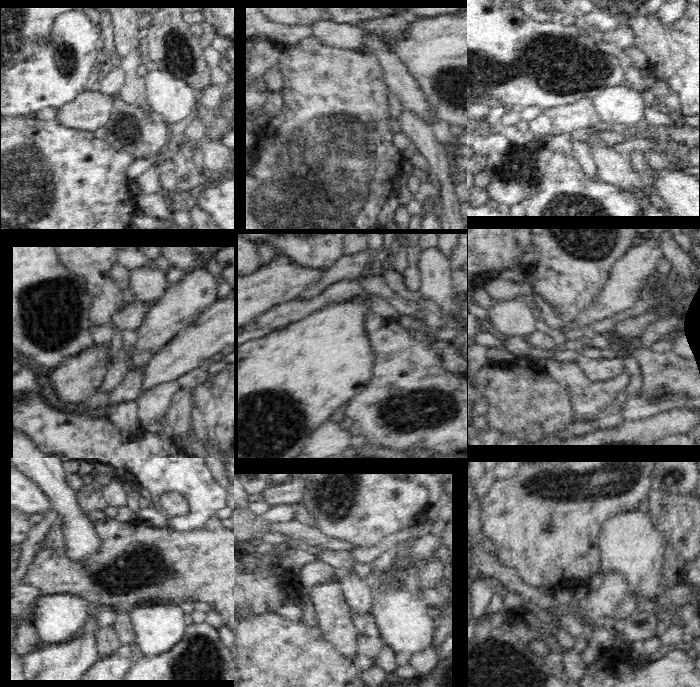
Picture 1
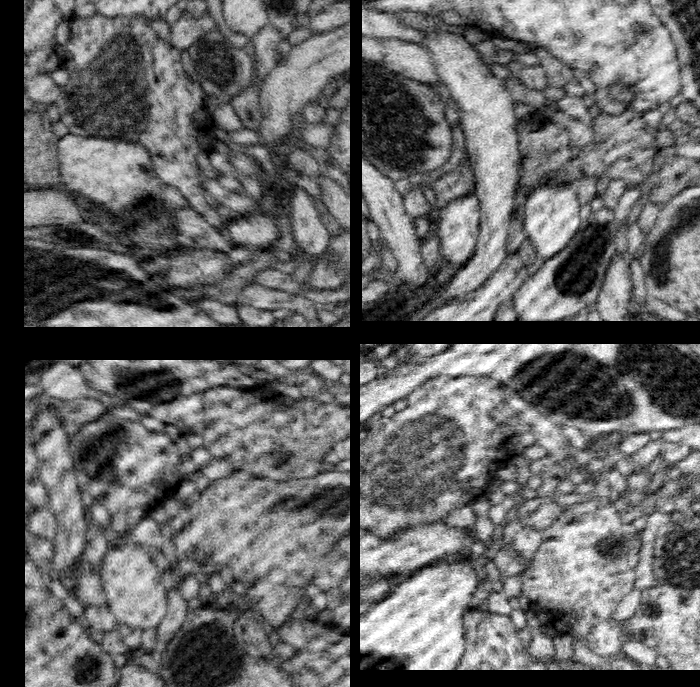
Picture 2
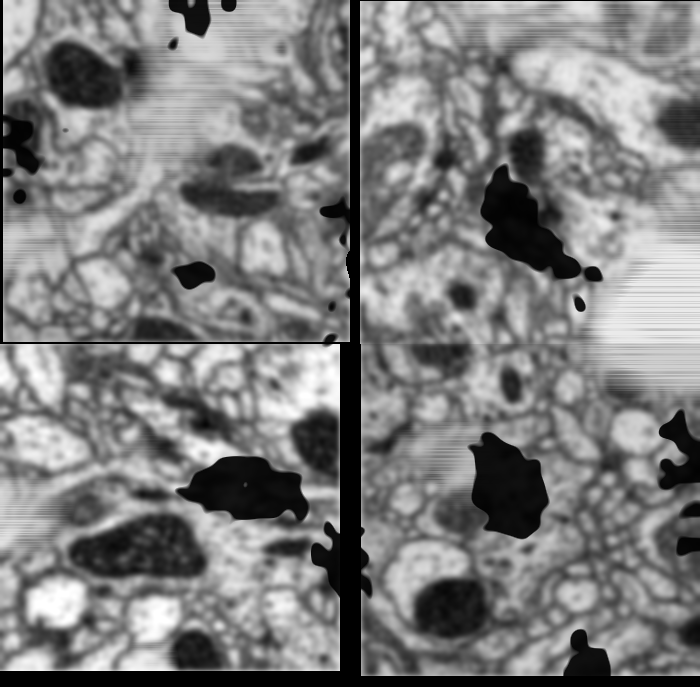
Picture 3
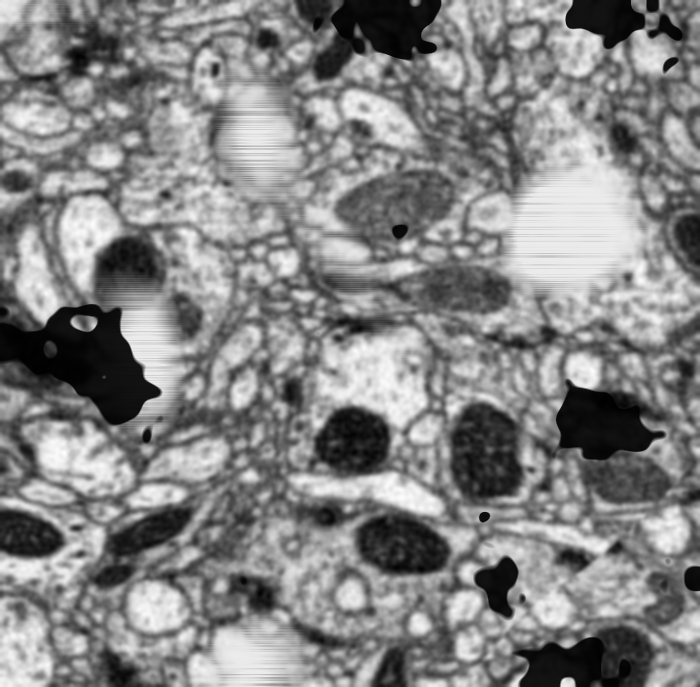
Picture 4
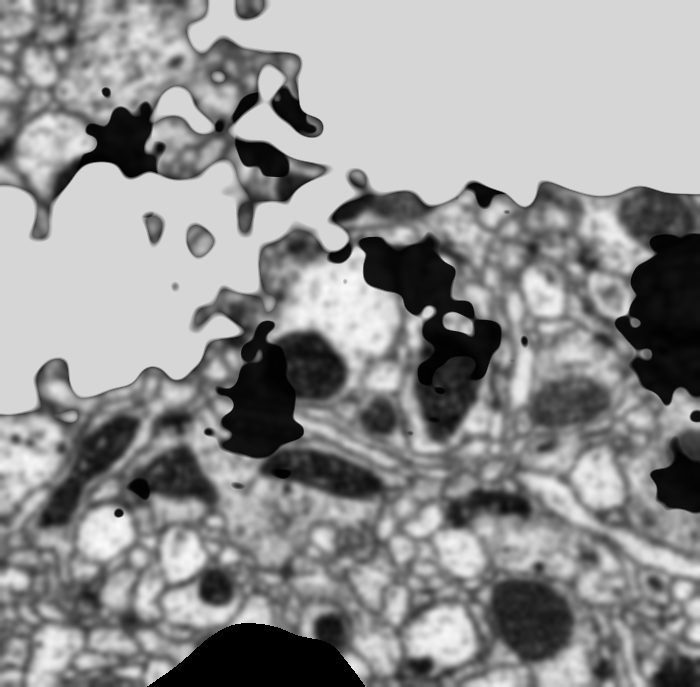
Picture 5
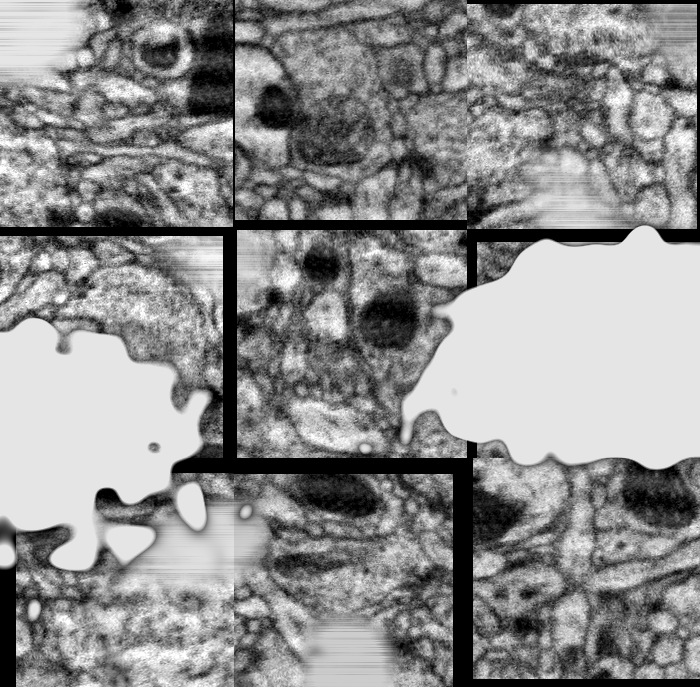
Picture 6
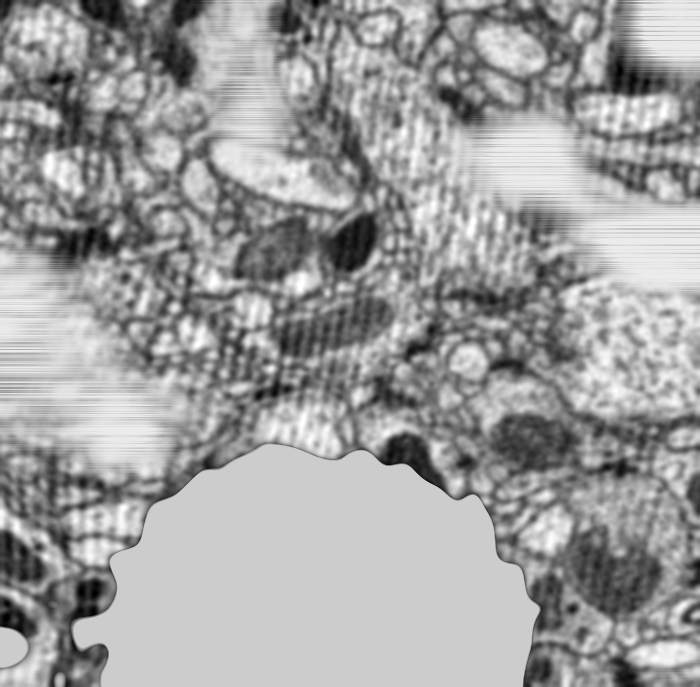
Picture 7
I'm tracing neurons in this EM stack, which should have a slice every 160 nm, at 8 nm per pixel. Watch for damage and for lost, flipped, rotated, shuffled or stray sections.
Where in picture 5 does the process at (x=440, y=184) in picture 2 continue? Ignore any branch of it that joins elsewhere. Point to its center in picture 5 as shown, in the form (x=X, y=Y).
(x=184, y=471)

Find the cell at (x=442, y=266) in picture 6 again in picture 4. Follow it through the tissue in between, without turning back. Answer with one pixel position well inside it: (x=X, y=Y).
(x=529, y=38)

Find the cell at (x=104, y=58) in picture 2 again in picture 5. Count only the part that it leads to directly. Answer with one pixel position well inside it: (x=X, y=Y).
(x=146, y=71)

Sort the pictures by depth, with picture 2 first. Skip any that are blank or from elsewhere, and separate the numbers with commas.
2, 1, 3, 5, 4, 7, 6

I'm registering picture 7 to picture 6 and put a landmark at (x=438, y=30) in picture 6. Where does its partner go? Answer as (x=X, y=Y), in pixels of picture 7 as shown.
(x=178, y=301)

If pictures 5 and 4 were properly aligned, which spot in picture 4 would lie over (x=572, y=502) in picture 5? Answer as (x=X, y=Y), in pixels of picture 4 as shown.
(x=665, y=548)

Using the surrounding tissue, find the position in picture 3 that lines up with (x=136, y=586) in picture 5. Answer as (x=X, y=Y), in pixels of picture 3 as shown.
(x=104, y=657)

